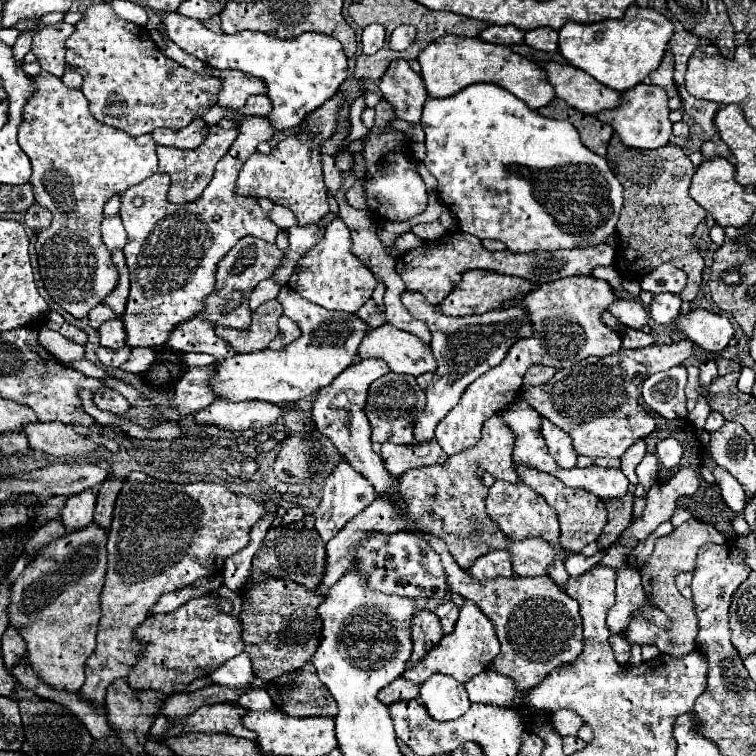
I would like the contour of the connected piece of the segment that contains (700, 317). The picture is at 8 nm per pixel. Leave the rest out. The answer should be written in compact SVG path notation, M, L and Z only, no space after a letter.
M691 309L689 313L679 313L673 325L695 345L713 353L723 351L733 337L731 321L707 309Z

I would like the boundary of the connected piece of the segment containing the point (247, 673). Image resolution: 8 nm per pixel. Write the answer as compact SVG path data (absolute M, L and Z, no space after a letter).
M245 651L237 657L229 659L209 675L213 684L227 687L243 687L246 683L242 680L252 680L254 677L251 659L249 659L249 655L245 655Z

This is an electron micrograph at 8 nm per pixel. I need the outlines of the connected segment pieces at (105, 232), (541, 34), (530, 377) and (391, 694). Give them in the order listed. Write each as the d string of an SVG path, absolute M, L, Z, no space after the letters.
M113 215L113 217L107 217L103 219L101 223L101 235L103 235L103 243L113 251L117 247L125 247L125 229L123 229L123 223L121 223L121 215Z
M539 27L525 33L525 43L539 51L557 51L557 31L551 27Z
M533 365L527 373L525 373L525 385L539 385L549 381L555 375L555 367L543 367L543 365Z
M405 677L395 679L393 683L389 683L387 687L383 687L377 695L377 699L381 699L381 703L395 703L395 701L403 701L403 699L415 699L419 695L419 685L415 685L413 681L407 681Z

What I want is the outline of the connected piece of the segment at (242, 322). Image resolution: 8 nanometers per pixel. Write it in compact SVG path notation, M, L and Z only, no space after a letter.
M243 237L217 265L217 281L211 295L205 297L205 309L201 311L201 319L209 321L211 325L223 325L233 329L247 329L251 325L251 309L249 309L249 295L257 287L259 281L271 277L273 269L281 263L283 251L277 249L275 243L261 241L257 237Z

